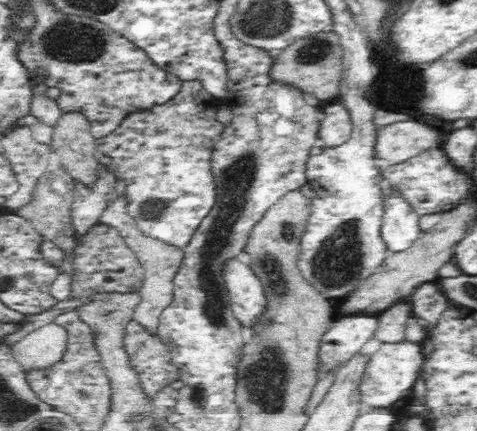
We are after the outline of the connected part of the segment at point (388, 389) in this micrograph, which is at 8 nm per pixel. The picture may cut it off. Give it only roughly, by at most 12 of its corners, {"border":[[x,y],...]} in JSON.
{"border":[[411,339],[367,359],[362,404],[390,408],[411,394],[425,359]]}

